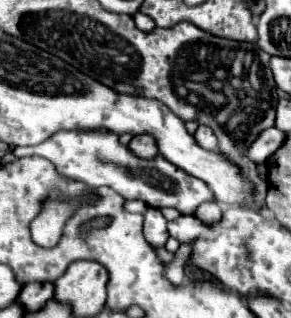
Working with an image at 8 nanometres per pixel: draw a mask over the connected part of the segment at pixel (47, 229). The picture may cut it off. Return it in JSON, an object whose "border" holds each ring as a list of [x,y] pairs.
{"border":[[[50,200],[46,204],[42,216],[38,216],[32,222],[32,240],[42,248],[56,246],[60,240],[60,234],[62,234],[62,226],[72,210],[74,210],[72,200],[64,200],[64,202]]]}

